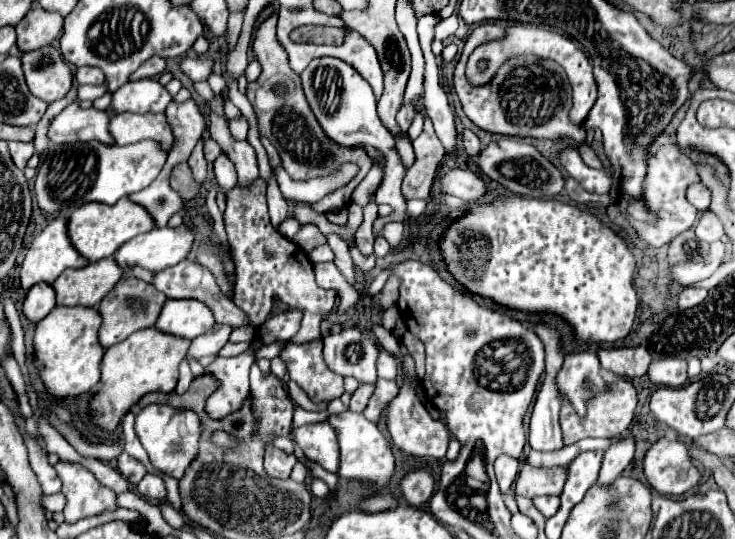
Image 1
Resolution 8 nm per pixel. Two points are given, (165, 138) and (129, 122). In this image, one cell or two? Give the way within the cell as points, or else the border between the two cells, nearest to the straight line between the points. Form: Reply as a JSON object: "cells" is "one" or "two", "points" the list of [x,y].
{"cells":"one","points":[[148,128]]}

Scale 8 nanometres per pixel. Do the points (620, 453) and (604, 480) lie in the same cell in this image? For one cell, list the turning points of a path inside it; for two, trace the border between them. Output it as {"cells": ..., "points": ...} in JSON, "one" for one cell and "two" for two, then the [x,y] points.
{"cells":"one","points":[[614,467]]}

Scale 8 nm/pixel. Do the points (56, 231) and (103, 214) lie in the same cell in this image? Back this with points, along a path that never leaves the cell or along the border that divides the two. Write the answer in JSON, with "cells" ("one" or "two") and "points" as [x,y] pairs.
{"cells":"two","points":[[65,217],[68,237],[72,242],[72,247],[74,247],[74,249],[82,257],[88,259],[89,262]]}

